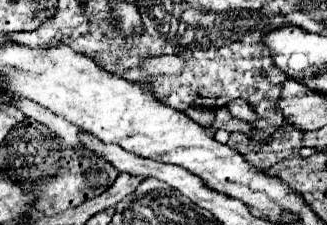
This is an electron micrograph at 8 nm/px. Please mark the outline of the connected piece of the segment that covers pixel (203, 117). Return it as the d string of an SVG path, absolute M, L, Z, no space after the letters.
M190 106L185 114L193 121L197 122L203 128L211 130L213 128L213 118L215 118L215 110L213 108Z

